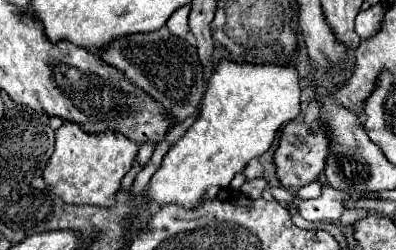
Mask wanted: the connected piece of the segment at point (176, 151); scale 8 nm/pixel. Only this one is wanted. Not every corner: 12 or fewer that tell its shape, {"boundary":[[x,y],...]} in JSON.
{"boundary":[[220,60],[144,192],[192,208],[300,114],[290,64]]}

